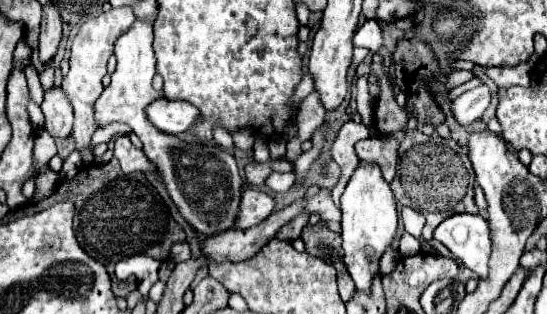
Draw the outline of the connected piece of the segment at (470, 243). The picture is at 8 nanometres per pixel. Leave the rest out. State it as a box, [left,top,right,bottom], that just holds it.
[433,215,493,279]

